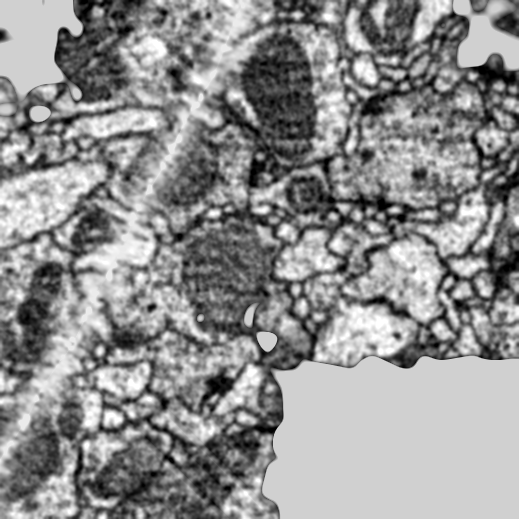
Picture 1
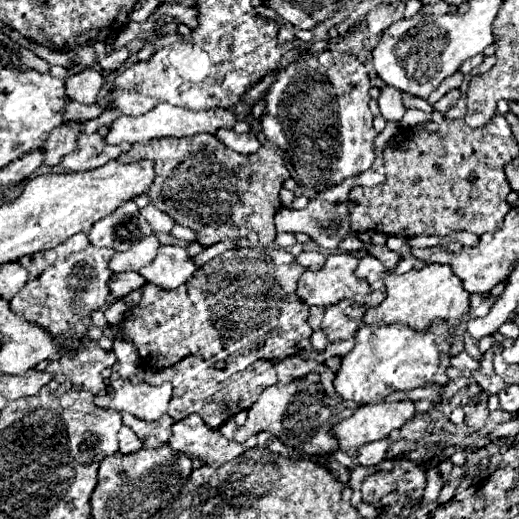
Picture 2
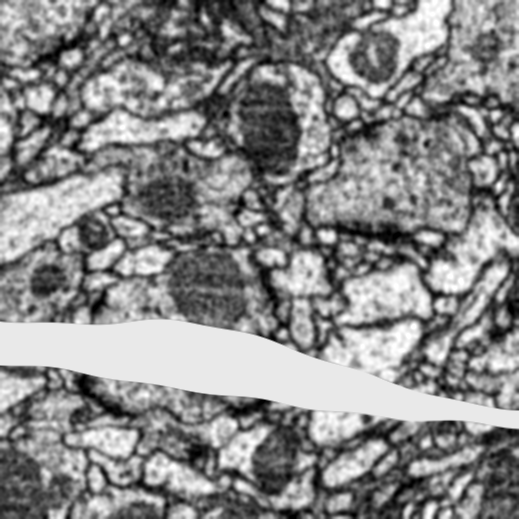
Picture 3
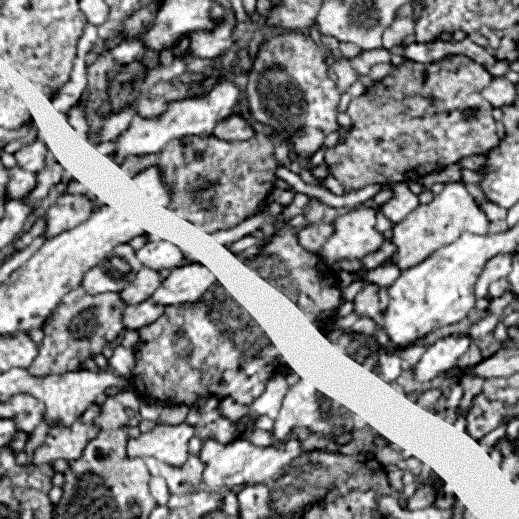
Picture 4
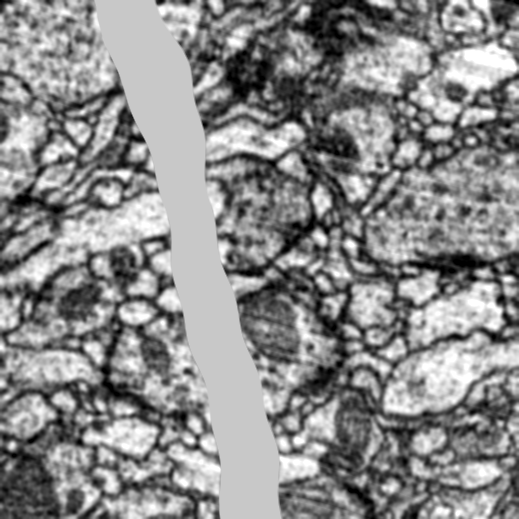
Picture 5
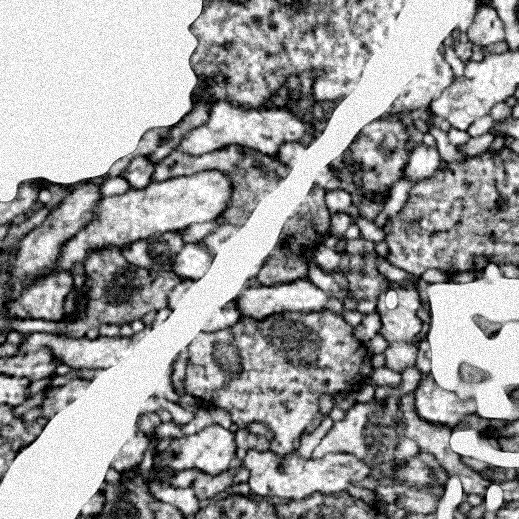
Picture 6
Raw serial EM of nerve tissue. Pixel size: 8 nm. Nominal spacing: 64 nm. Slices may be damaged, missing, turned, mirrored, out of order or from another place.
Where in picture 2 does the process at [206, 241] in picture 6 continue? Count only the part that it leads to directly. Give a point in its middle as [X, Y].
[159, 221]

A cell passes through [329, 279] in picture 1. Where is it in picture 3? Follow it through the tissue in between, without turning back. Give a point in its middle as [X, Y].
[301, 324]

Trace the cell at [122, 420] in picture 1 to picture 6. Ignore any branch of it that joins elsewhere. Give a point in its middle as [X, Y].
[186, 501]

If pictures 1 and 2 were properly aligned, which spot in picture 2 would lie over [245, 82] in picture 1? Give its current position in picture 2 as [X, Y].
[274, 110]

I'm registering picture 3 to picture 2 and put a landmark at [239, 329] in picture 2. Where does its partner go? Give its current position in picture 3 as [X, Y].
[207, 318]

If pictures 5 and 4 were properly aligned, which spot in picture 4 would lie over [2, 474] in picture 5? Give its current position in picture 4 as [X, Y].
[69, 492]

